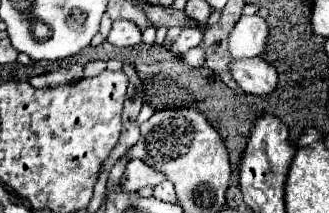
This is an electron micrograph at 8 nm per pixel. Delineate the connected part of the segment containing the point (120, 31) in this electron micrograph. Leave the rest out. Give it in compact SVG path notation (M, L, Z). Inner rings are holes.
M114 21L108 33L108 43L116 47L132 47L136 43L142 43L142 33L132 21Z

